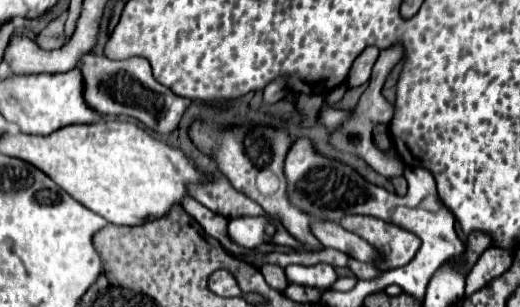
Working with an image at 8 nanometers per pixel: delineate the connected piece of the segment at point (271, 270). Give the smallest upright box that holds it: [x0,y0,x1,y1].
[261,265,287,291]

